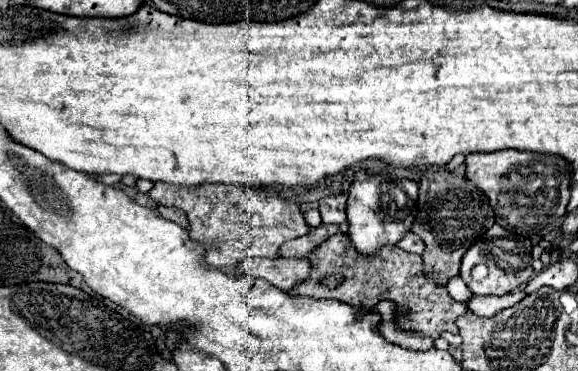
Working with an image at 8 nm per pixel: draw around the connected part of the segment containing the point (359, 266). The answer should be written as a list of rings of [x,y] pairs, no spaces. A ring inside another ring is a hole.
[[[341,232],[317,246],[309,256],[305,256],[311,262],[309,280],[303,280],[297,288],[291,288],[289,296],[307,296],[313,300],[335,298],[349,306],[361,308],[361,314],[371,312],[381,300],[389,300],[397,306],[397,312],[401,312],[395,316],[395,324],[405,332],[417,332],[431,338],[439,338],[441,332],[459,332],[455,320],[467,312],[465,302],[455,302],[445,286],[435,284],[423,274],[423,260],[419,254],[409,254],[393,244],[389,244],[389,248],[381,248],[381,252],[375,252],[373,256],[361,256],[357,250],[349,250],[347,254],[347,248],[353,248],[353,244],[349,244],[349,236]],[[333,272],[343,272],[345,282],[337,288],[319,284],[321,276]]]

